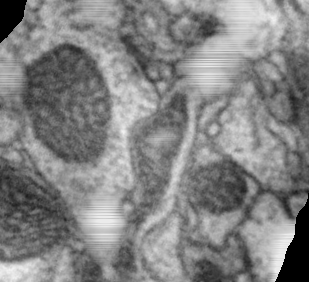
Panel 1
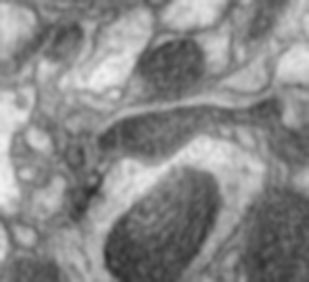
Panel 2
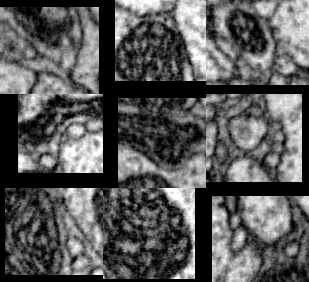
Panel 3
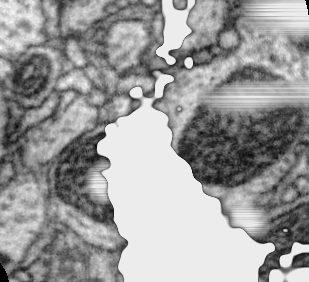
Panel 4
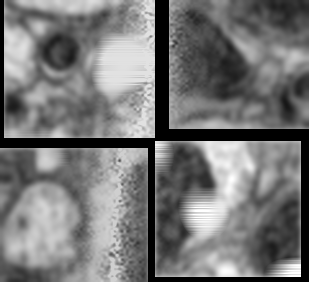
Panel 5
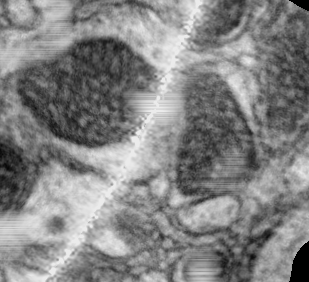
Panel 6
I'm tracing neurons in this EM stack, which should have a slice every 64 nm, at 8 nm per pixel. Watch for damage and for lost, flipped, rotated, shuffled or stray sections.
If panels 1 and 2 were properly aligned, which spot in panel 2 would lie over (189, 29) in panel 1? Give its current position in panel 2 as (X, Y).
(33, 167)

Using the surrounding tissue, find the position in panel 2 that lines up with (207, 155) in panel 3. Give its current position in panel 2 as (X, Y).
(92, 169)

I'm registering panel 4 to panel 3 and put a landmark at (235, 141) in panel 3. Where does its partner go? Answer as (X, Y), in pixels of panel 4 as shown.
(139, 50)

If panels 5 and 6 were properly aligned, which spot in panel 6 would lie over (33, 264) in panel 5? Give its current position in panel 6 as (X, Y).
(31, 200)

